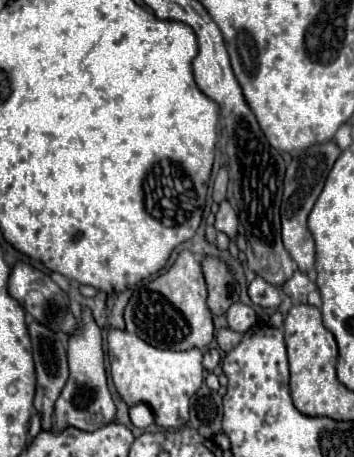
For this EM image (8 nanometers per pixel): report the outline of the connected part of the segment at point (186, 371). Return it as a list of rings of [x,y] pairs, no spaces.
[[[112,328],[108,332],[108,358],[112,364],[114,386],[128,406],[134,404],[150,406],[156,418],[154,422],[160,428],[186,426],[190,416],[190,398],[204,382],[203,352],[198,348],[184,352],[158,350],[140,340],[136,334]]]

